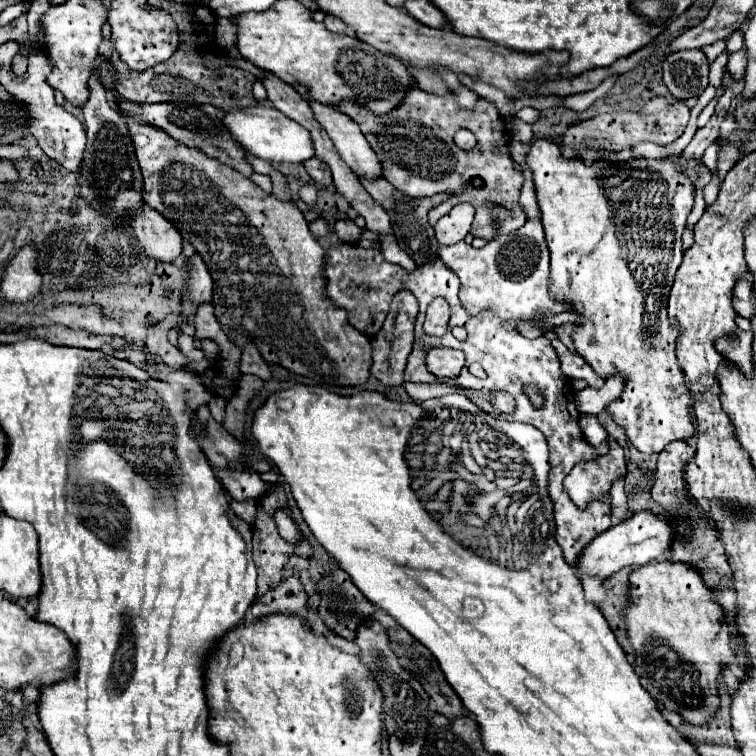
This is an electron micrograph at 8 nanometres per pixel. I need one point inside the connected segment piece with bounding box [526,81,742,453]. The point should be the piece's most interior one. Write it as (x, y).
(614, 229)

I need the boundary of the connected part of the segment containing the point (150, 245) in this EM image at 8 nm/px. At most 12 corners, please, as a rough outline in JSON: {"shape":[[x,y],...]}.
{"shape":[[148,205],[132,227],[150,259],[172,263],[182,235]]}

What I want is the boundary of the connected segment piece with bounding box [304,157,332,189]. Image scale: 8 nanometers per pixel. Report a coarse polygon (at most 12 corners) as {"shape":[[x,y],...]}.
{"shape":[[320,159],[306,161],[308,175],[322,189],[332,185],[328,165]]}

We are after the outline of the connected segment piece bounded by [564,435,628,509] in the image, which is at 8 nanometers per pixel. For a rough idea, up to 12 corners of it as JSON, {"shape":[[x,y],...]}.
{"shape":[[624,449],[578,463],[564,491],[580,509],[606,495],[628,473]]}

